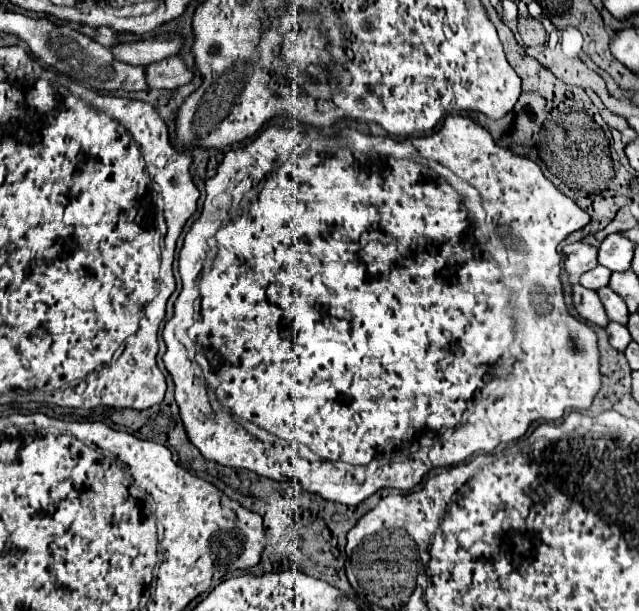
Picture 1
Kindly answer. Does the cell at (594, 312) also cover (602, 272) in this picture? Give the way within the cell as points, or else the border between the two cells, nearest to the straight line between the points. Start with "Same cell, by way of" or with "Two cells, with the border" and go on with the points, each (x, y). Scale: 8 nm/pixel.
Two cells, with the border (577, 281), (580, 285), (582, 285), (582, 287), (585, 287), (586, 289), (596, 292)

